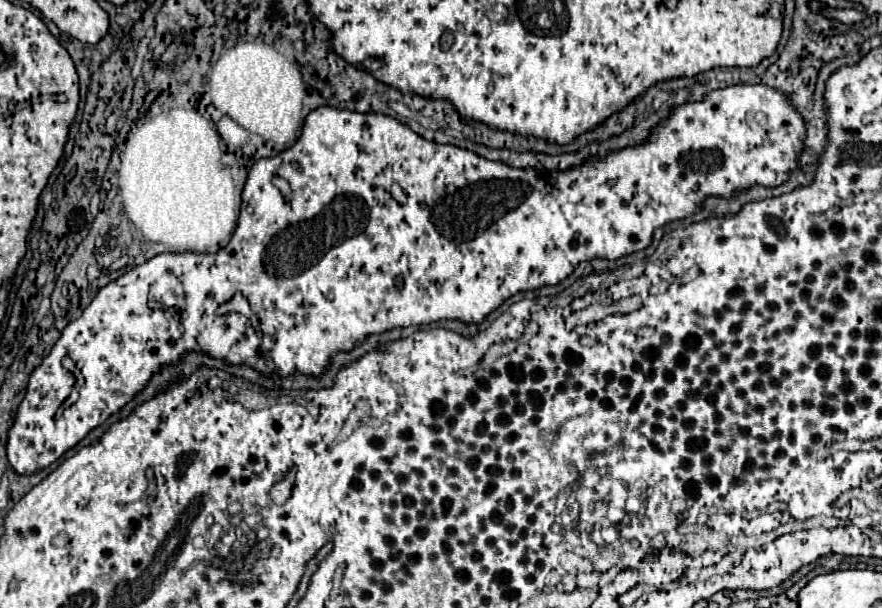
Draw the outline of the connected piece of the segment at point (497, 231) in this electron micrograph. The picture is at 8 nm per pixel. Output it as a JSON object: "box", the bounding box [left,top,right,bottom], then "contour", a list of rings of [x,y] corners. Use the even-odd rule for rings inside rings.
{"box":[7,84,805,474],"contour":[[[735,84],[735,86],[727,86],[727,88],[709,92],[701,102],[687,102],[687,104],[675,106],[669,112],[669,116],[665,120],[661,120],[651,130],[649,138],[641,144],[615,150],[615,152],[607,154],[605,158],[593,156],[575,168],[555,170],[549,174],[545,170],[535,170],[535,168],[513,168],[513,166],[507,166],[505,162],[487,160],[487,158],[483,158],[471,150],[459,148],[459,146],[437,144],[433,140],[425,140],[417,132],[413,132],[407,124],[403,124],[391,116],[385,116],[385,114],[373,114],[373,112],[361,114],[361,112],[353,112],[353,110],[319,106],[313,112],[309,112],[309,116],[305,118],[301,136],[293,146],[289,146],[287,150],[283,150],[277,156],[261,158],[251,166],[241,194],[239,222],[237,222],[231,242],[223,250],[219,250],[217,254],[195,254],[195,252],[157,254],[155,258],[147,260],[145,264],[129,270],[125,276],[121,276],[115,282],[109,282],[105,288],[101,288],[99,294],[93,298],[93,302],[83,310],[81,318],[73,320],[61,332],[61,338],[57,340],[57,344],[53,346],[49,356],[43,358],[41,366],[35,368],[29,378],[27,394],[17,410],[15,424],[9,430],[9,440],[7,440],[9,464],[19,474],[29,474],[39,468],[47,468],[49,464],[59,460],[69,448],[73,448],[81,438],[85,438],[89,434],[89,430],[93,430],[95,426],[105,422],[113,412],[121,410],[127,404],[127,400],[131,400],[137,392],[141,392],[143,386],[153,376],[153,372],[159,370],[159,366],[173,364],[185,350],[203,350],[209,356],[225,358],[231,364],[249,364],[257,370],[277,372],[281,376],[289,376],[293,372],[317,376],[329,366],[329,358],[335,352],[351,350],[367,334],[381,334],[395,326],[429,324],[429,322],[435,322],[441,318],[479,324],[489,312],[499,308],[509,296],[517,294],[519,290],[537,290],[545,284],[557,284],[557,282],[565,280],[579,262],[585,262],[591,258],[617,260],[625,254],[647,248],[651,244],[651,236],[657,226],[663,226],[671,220],[681,220],[689,214],[695,214],[699,210],[699,204],[703,202],[703,198],[709,194],[731,196],[733,192],[749,188],[751,184],[779,186],[781,182],[787,180],[791,170],[799,168],[797,154],[803,150],[803,140],[801,140],[803,136],[805,136],[805,122],[803,122],[801,114],[787,102],[787,98],[779,90],[763,86],[763,84]],[[279,178],[289,182],[289,186],[291,186],[289,194],[281,192],[281,188],[277,186]],[[393,182],[399,182],[403,186],[403,192],[407,194],[405,204],[399,204],[391,196],[389,188],[393,186]],[[309,258],[317,260],[317,262],[313,266],[309,266]],[[235,294],[241,294],[249,302],[249,308],[251,308],[249,316],[223,308]],[[149,302],[159,302],[161,306],[175,308],[177,314],[169,314],[163,308],[151,308]],[[65,356],[71,356],[75,360],[75,364],[81,370],[83,380],[85,380],[83,386],[77,390],[77,400],[73,404],[65,404],[65,400],[69,398],[69,394],[73,392],[73,388],[77,384],[75,376],[63,368]]]}

